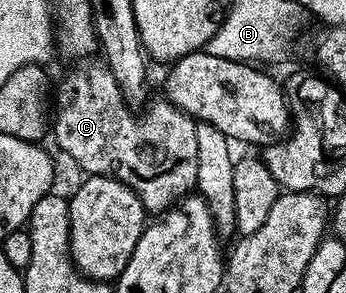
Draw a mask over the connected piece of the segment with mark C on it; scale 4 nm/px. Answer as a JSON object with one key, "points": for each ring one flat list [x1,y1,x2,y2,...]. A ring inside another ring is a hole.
{"points":[[88,57,76,62,75,67,59,83,53,95,53,137,55,143,87,175,110,175,131,187,149,213,162,213,174,207,184,195,196,190,197,133,196,120,174,107,165,97,152,98,138,113,127,106,121,89,106,62,99,57]]}

